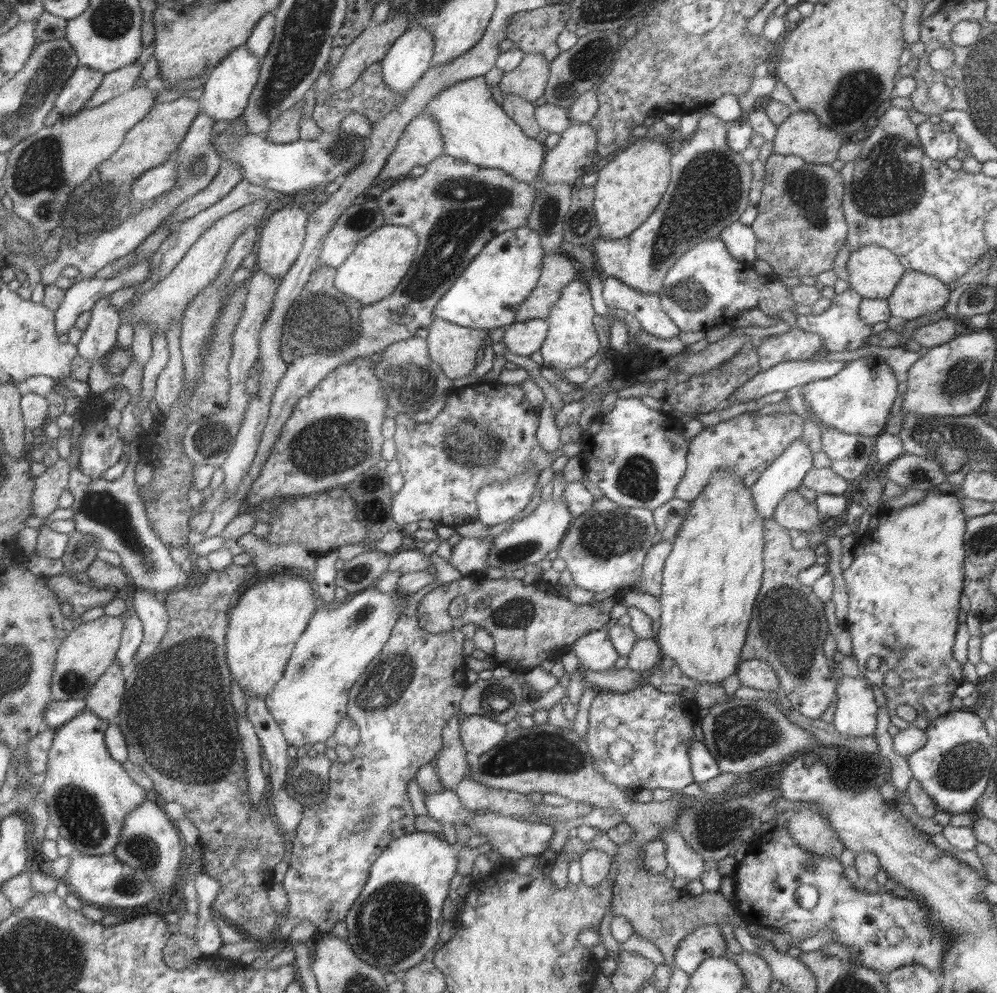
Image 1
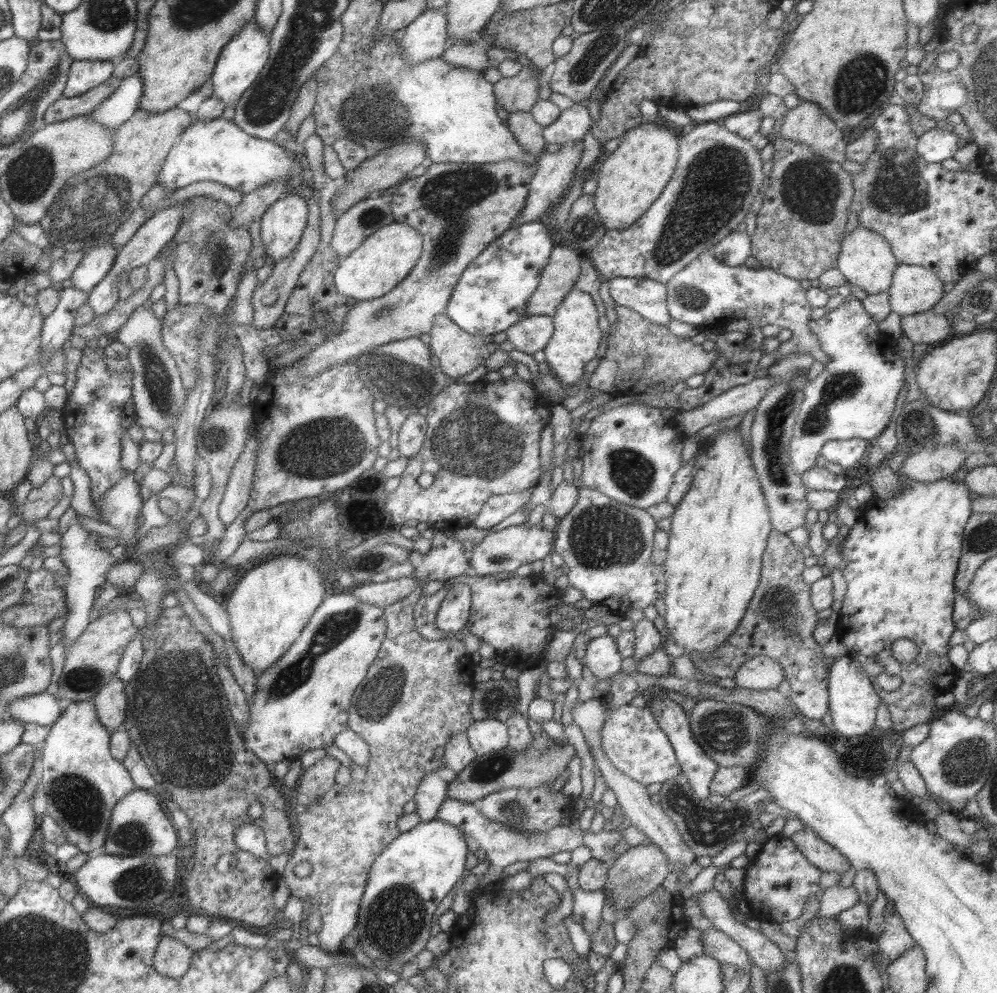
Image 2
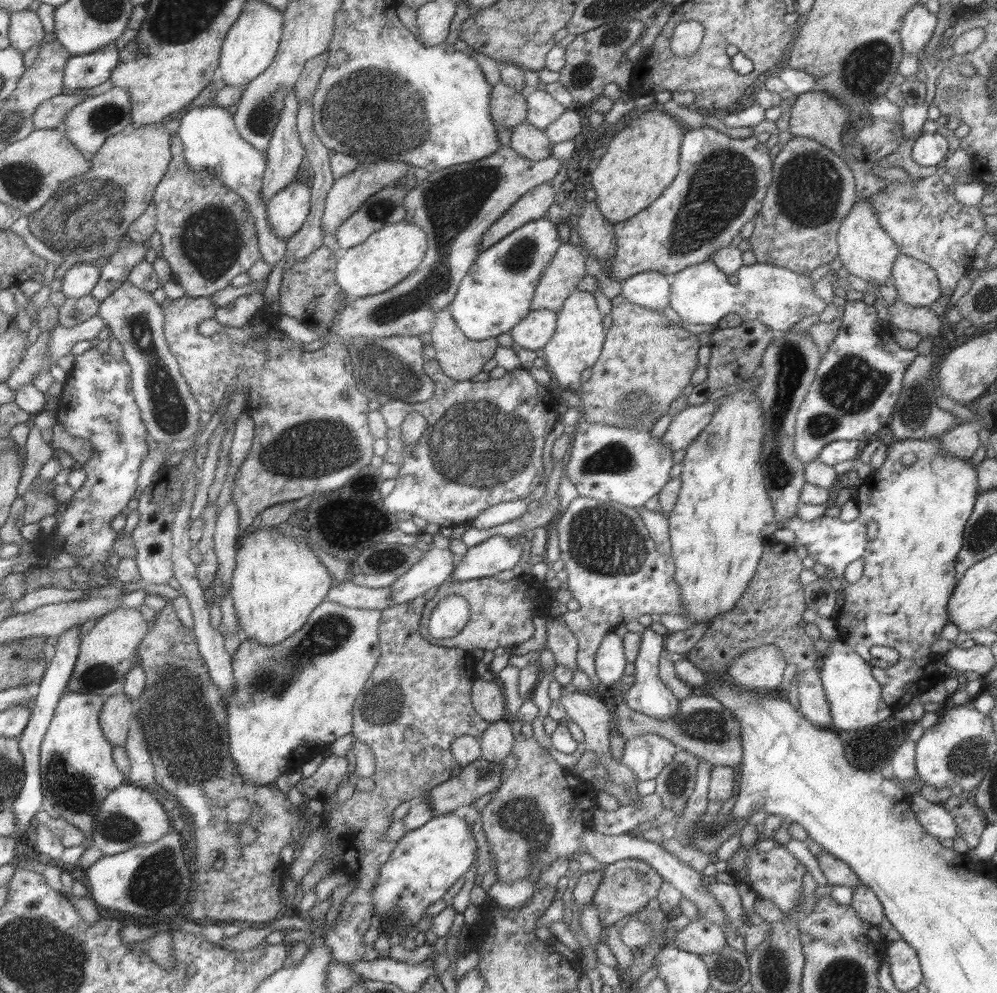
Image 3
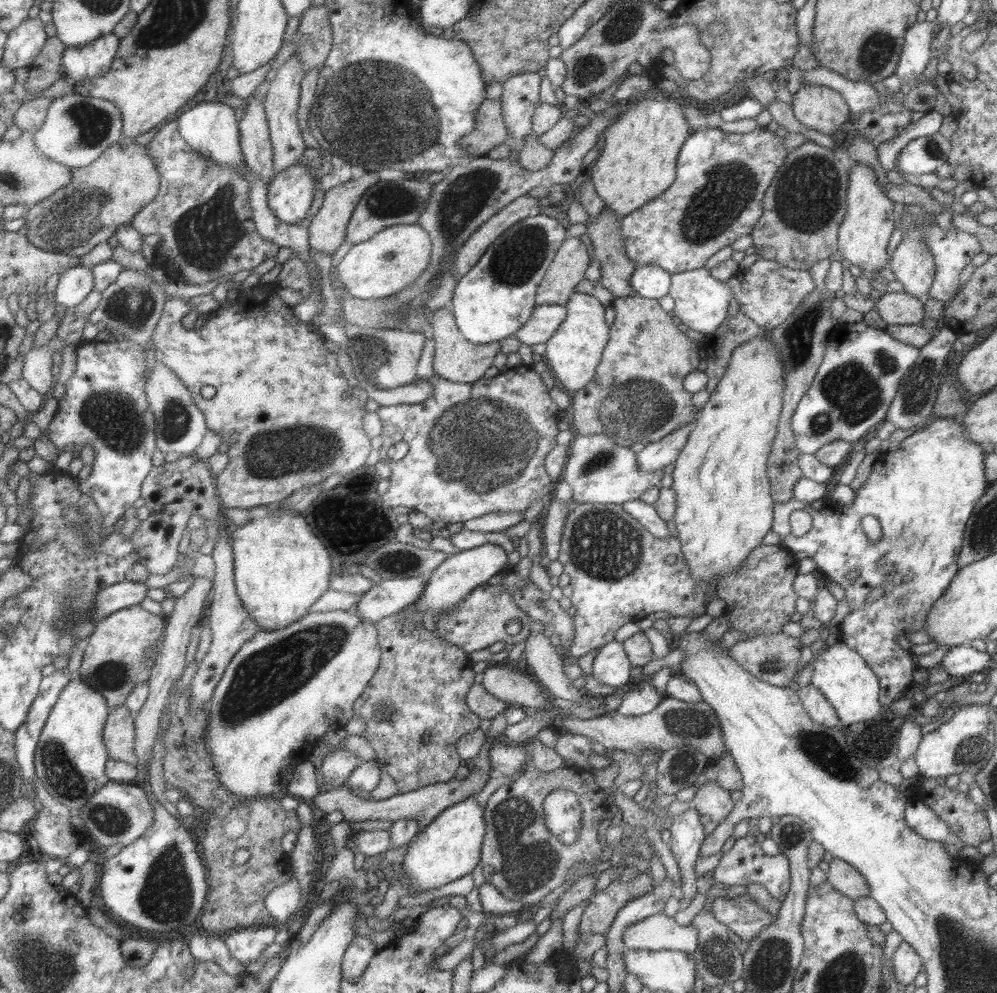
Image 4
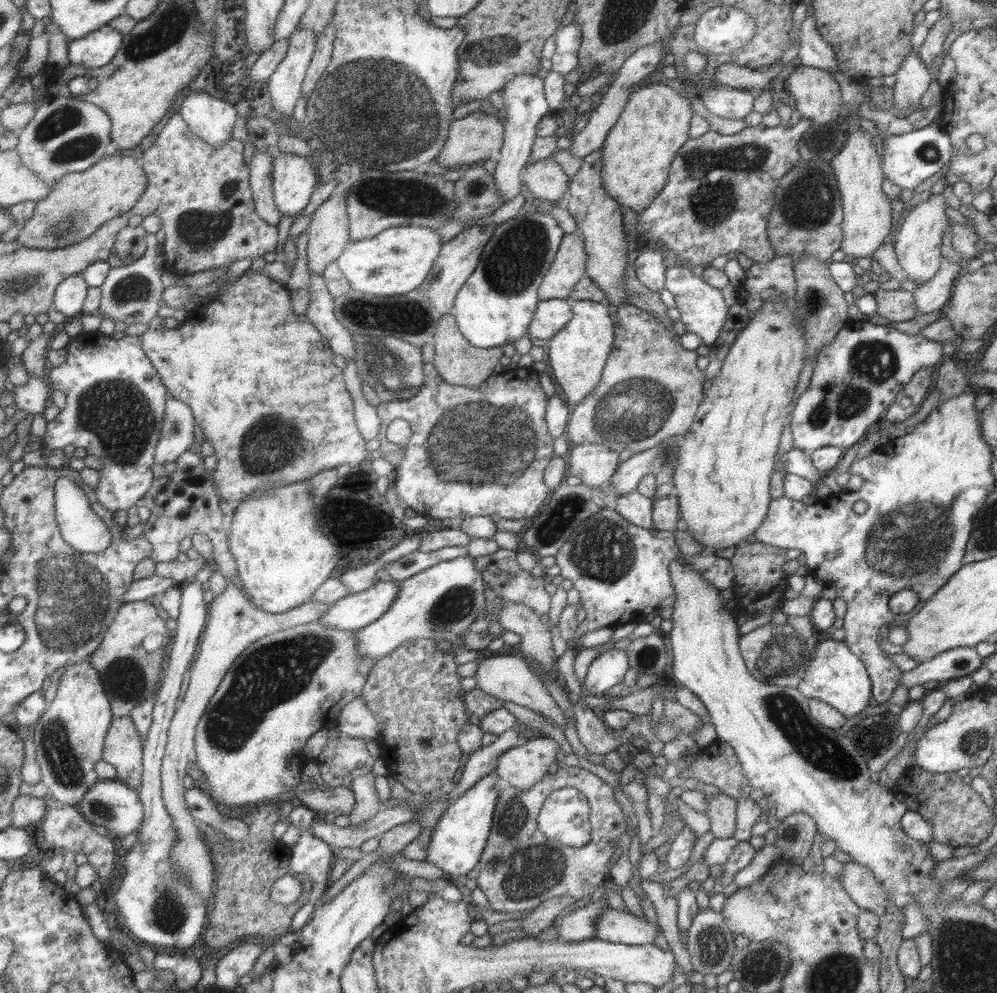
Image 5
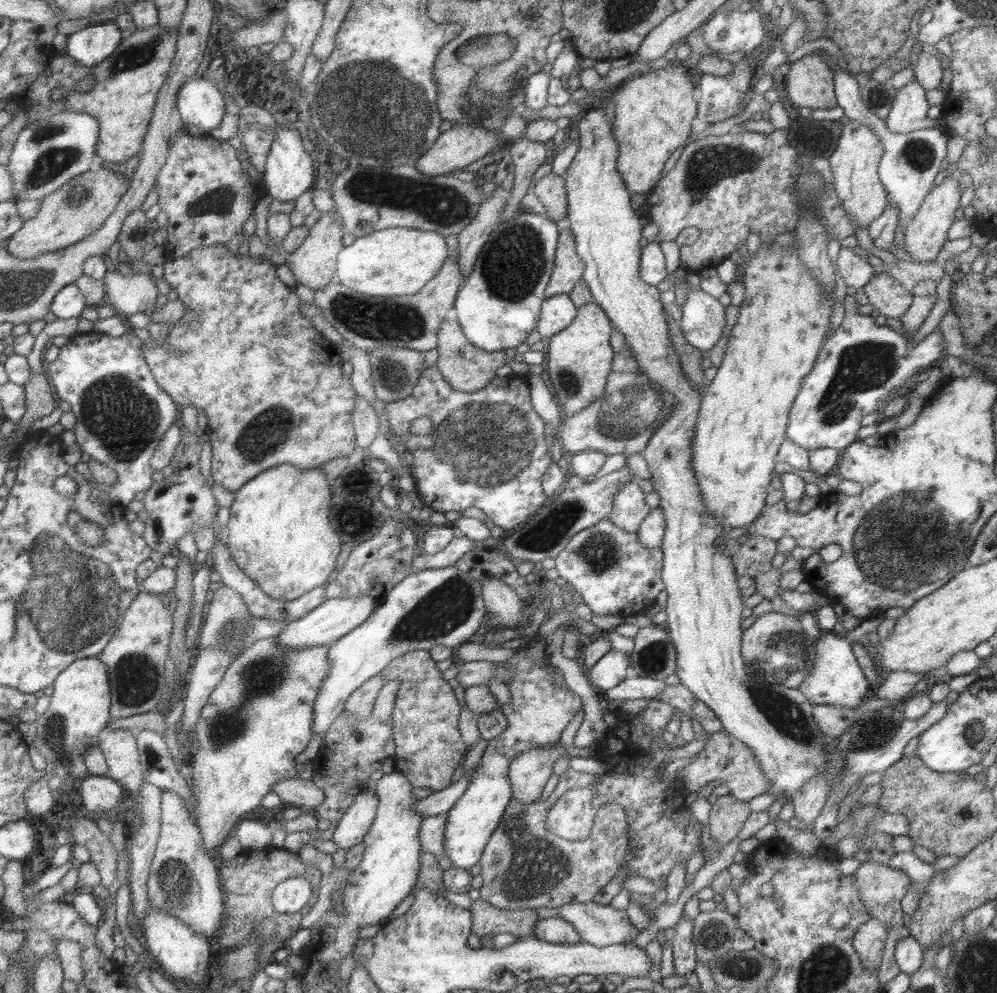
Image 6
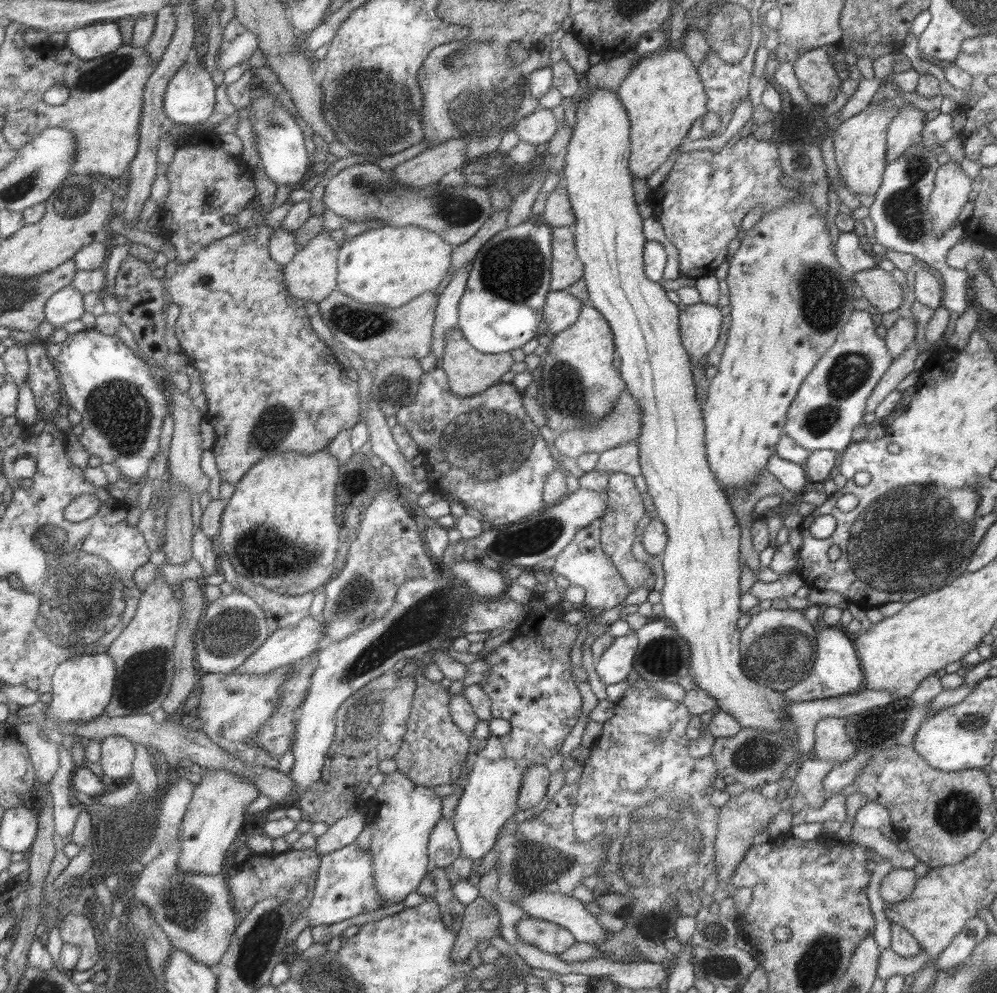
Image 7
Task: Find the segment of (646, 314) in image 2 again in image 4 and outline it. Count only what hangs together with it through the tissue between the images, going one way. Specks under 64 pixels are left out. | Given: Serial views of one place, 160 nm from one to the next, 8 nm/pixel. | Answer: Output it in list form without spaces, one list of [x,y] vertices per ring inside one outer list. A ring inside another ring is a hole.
[[[655,263],[636,266],[629,280],[629,286],[640,297],[657,300],[669,291],[670,273]]]

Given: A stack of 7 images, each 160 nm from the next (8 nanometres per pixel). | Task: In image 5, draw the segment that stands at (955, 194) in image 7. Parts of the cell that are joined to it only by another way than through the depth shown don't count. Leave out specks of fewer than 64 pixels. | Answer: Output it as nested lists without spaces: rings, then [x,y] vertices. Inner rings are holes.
[[[926,193],[924,196],[912,203],[910,210],[905,215],[903,222],[898,226],[899,230],[895,236],[892,246],[899,264],[906,272],[907,280],[915,282],[918,286],[930,280],[939,270],[942,256],[939,253],[941,238],[945,234],[945,228],[949,224],[946,214],[948,204],[941,193],[932,195]]]

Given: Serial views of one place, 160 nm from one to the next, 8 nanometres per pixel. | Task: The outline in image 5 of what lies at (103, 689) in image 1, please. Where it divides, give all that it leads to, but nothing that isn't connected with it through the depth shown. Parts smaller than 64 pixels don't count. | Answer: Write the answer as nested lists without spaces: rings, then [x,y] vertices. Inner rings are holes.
[[[129,715],[113,718],[110,722],[110,728],[106,732],[105,742],[103,743],[102,759],[106,764],[113,766],[113,769],[117,772],[116,781],[121,781],[138,792],[142,783],[142,739],[138,735],[137,726]]]

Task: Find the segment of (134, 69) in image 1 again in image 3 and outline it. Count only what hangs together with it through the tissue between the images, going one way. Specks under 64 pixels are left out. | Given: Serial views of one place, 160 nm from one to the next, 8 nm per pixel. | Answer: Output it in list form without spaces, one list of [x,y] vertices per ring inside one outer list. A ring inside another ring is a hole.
[[[58,94],[49,100],[46,100],[43,105],[38,106],[34,114],[33,122],[36,129],[49,130],[50,128],[58,128],[62,125],[63,119],[67,116],[70,110],[75,108],[78,102],[81,102],[85,97]]]

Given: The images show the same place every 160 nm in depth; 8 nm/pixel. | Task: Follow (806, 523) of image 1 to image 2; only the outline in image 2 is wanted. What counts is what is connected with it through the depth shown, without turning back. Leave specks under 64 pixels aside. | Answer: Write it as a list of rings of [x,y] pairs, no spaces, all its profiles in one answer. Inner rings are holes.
[[[784,351],[784,358],[775,361],[762,372],[770,376],[776,385],[769,387],[755,408],[755,416],[750,426],[750,444],[753,468],[757,473],[757,482],[765,498],[771,529],[779,533],[789,533],[805,524],[805,514],[809,510],[805,494],[807,490],[801,483],[800,474],[790,461],[790,440],[794,422],[803,400],[803,387],[807,384],[807,372],[814,358],[805,353]]]

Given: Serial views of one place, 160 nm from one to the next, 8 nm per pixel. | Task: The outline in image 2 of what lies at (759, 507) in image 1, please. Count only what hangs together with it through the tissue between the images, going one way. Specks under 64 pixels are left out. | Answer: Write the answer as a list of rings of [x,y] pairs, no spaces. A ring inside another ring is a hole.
[[[851,295],[845,297],[837,308],[828,311],[819,319],[809,319],[809,330],[818,338],[821,350],[828,356],[828,361],[820,374],[804,384],[803,400],[792,430],[790,440],[790,461],[794,469],[801,474],[814,466],[819,458],[823,444],[829,440],[877,438],[889,422],[895,408],[898,392],[905,381],[905,364],[895,351],[896,339],[879,330],[878,322],[865,312],[862,302]]]

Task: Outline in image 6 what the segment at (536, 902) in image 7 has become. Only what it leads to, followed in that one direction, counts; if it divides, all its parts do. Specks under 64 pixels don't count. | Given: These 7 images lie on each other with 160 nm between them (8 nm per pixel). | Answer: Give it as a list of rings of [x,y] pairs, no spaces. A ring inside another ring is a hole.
[[[568,902],[557,907],[557,917],[572,924],[580,942],[601,948],[624,943],[639,933],[627,919],[625,910],[596,902]]]

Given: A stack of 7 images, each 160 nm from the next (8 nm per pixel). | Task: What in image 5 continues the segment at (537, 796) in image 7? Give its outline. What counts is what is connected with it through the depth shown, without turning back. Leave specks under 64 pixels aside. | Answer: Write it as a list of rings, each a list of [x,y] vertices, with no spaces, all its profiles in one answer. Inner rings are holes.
[[[547,736],[521,742],[499,756],[496,777],[517,790],[525,790],[545,777],[558,750],[559,744]]]

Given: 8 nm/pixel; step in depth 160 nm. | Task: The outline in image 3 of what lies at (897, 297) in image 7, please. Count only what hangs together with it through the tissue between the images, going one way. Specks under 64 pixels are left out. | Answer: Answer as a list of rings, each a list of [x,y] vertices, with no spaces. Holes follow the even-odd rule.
[[[895,299],[888,307],[889,324],[901,330],[917,332],[922,338],[937,335],[941,321],[928,307],[916,307]]]

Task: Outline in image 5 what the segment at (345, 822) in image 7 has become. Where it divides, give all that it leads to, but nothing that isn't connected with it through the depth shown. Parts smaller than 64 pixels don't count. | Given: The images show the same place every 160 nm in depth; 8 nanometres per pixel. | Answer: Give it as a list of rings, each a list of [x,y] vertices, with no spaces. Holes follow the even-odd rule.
[[[366,773],[351,781],[350,791],[354,796],[354,803],[349,815],[348,826],[357,826],[367,822],[381,809],[377,791],[373,785],[375,775]]]

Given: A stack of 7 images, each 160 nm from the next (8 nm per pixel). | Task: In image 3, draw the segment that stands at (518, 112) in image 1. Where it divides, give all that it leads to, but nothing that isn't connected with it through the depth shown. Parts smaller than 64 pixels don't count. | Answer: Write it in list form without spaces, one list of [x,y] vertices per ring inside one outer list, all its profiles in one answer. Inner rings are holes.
[[[526,120],[511,130],[508,147],[527,160],[548,158],[552,154],[552,146],[543,130],[531,126]]]

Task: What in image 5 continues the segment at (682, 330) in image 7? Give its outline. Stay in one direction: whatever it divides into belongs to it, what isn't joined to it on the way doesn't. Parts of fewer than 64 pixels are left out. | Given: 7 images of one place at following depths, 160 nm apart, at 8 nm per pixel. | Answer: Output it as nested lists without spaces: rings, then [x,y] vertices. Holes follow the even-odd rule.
[[[683,265],[668,266],[664,272],[664,280],[665,289],[674,296],[675,308],[680,313],[680,322],[686,332],[697,334],[702,344],[710,347],[719,336],[728,310],[720,290],[703,283],[700,277],[691,274],[691,268]]]

